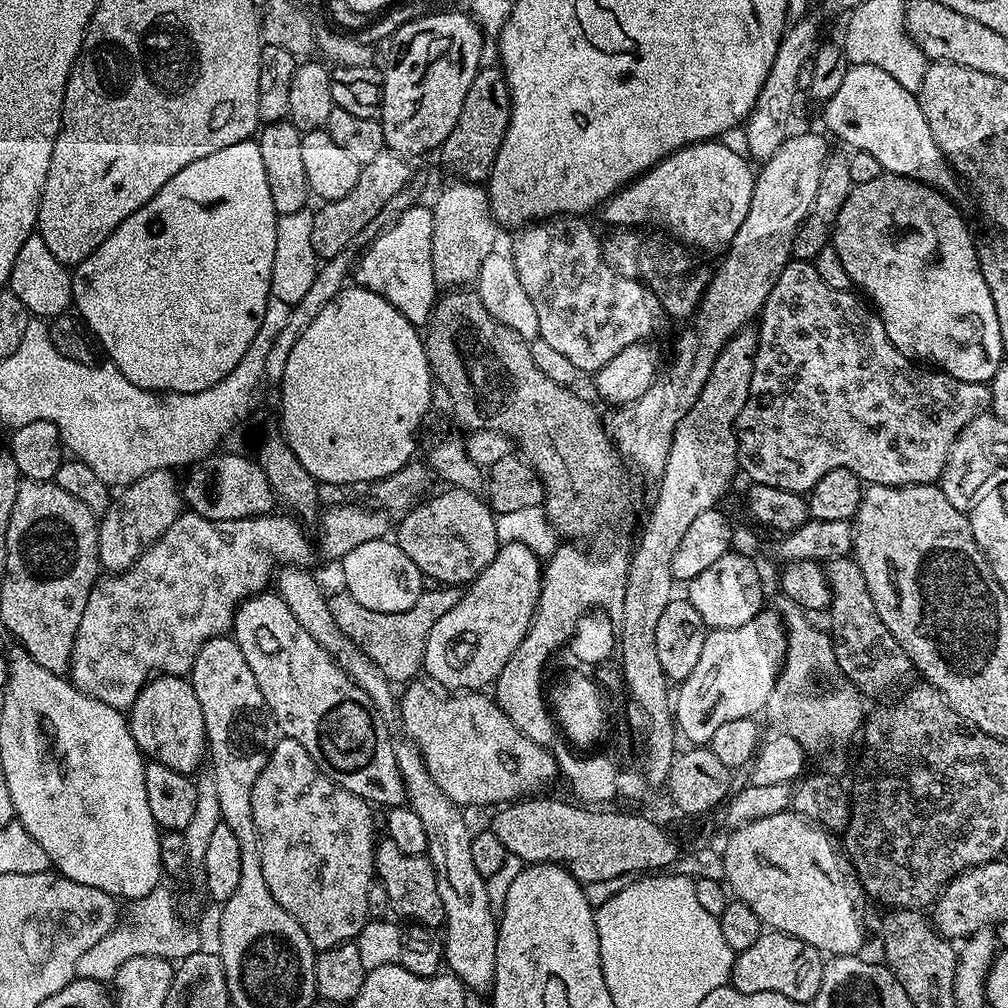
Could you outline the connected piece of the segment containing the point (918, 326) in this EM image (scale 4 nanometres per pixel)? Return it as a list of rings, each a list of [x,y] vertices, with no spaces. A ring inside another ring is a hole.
[[[881,174],[878,178],[874,178],[874,182],[853,187],[850,198],[846,198],[846,206],[842,206],[838,214],[836,230],[832,234],[832,244],[838,250],[838,258],[842,258],[842,266],[846,266],[846,274],[850,274],[853,285],[870,301],[871,307],[879,315],[882,326],[886,326],[886,334],[890,342],[894,342],[894,346],[903,356],[913,362],[927,362],[962,382],[988,384],[994,378],[998,366],[1005,363],[1006,349],[1002,346],[1002,334],[998,330],[998,314],[994,310],[992,291],[990,286],[986,286],[986,278],[982,278],[980,259],[976,257],[977,241],[972,240],[972,232],[968,229],[963,214],[948,200],[951,199],[945,193],[939,192],[929,184],[919,184],[916,180],[905,176]]]

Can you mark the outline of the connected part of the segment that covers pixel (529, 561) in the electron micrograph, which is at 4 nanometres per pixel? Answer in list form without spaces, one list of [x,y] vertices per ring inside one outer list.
[[[501,543],[490,566],[486,566],[486,570],[478,573],[471,584],[463,589],[458,606],[454,606],[454,610],[442,614],[442,618],[434,622],[434,630],[430,630],[430,638],[426,638],[424,647],[423,675],[428,675],[427,679],[433,685],[441,684],[436,686],[452,694],[484,690],[487,689],[487,684],[488,687],[495,685],[502,666],[510,662],[510,654],[514,654],[522,638],[526,638],[538,606],[541,579],[541,557],[524,545]]]

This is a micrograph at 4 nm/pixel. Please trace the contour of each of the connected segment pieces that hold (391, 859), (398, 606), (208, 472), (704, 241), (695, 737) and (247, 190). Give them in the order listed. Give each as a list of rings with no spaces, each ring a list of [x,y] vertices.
[[[386,838],[381,839],[374,848],[374,876],[386,890],[389,909],[397,917],[405,916],[408,922],[417,925],[439,929],[444,922],[444,907],[442,898],[438,898],[438,886],[434,866],[429,862],[427,855],[415,856],[414,854],[402,854],[394,842]]]
[[[371,540],[350,550],[340,561],[345,588],[351,598],[366,609],[379,613],[402,613],[418,600],[423,592],[422,574],[418,566],[394,540]]]
[[[221,451],[204,457],[182,480],[182,500],[191,511],[211,520],[245,520],[251,516],[267,516],[273,511],[274,497],[266,474],[255,459]]]
[[[705,140],[703,144],[680,148],[657,162],[649,172],[643,172],[632,183],[624,185],[609,200],[605,200],[602,205],[604,220],[612,224],[608,226],[620,230],[640,230],[643,229],[643,224],[668,228],[667,235],[689,249],[701,248],[704,252],[723,253],[731,244],[734,234],[738,234],[738,226],[742,226],[742,221],[750,210],[750,198],[754,194],[756,181],[751,166],[753,167],[745,157],[734,154],[729,147],[716,140]]]
[[[762,610],[750,622],[743,626],[734,626],[730,630],[721,628],[711,629],[702,646],[702,655],[698,658],[698,666],[690,672],[687,678],[679,685],[680,693],[674,696],[674,719],[681,737],[688,739],[692,746],[707,745],[709,738],[725,722],[737,718],[755,717],[763,713],[768,706],[768,699],[774,690],[780,670],[784,667],[784,660],[788,657],[788,629],[779,611]]]
[[[243,140],[242,142],[234,142],[234,146],[226,146],[223,150],[217,150],[214,154],[208,155],[206,158],[198,158],[198,162],[190,162],[190,166],[186,166],[186,170],[178,170],[178,174],[174,174],[174,178],[170,178],[170,182],[166,182],[166,186],[162,186],[162,190],[158,190],[158,194],[154,194],[154,198],[150,198],[150,202],[146,202],[146,206],[142,206],[138,210],[134,210],[134,214],[130,214],[130,218],[123,220],[118,227],[110,234],[110,238],[106,238],[106,242],[102,242],[102,246],[98,246],[98,250],[94,250],[88,255],[82,263],[75,265],[72,275],[72,304],[75,311],[83,318],[84,323],[88,326],[88,331],[92,333],[95,343],[99,345],[107,359],[120,373],[130,382],[134,382],[134,386],[145,388],[151,392],[201,392],[210,386],[217,384],[222,378],[226,378],[226,374],[230,374],[230,370],[234,370],[234,366],[238,366],[238,362],[246,354],[246,350],[254,342],[254,338],[258,334],[258,326],[262,326],[262,314],[266,314],[266,302],[268,297],[272,295],[272,267],[274,266],[274,242],[278,238],[278,230],[276,229],[277,214],[274,210],[274,202],[270,199],[270,182],[266,182],[266,166],[262,163],[262,150],[258,150],[256,140]]]

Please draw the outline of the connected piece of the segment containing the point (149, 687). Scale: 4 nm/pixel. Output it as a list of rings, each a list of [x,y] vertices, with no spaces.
[[[153,676],[143,688],[131,708],[127,709],[130,734],[149,761],[170,766],[192,774],[206,760],[208,735],[204,729],[202,706],[198,706],[198,694],[194,694],[191,679],[183,676]]]

